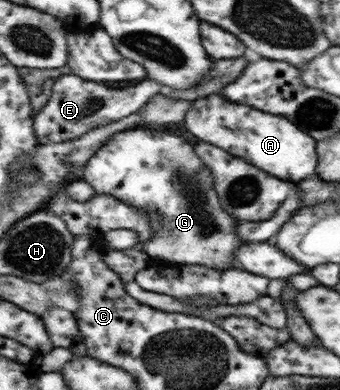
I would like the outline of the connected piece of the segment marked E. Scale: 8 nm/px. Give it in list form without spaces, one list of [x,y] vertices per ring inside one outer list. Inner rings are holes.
[[[63,75],[52,87],[51,99],[34,115],[37,141],[40,144],[60,144],[64,141],[80,139],[97,126],[104,126],[113,121],[123,120],[129,113],[135,113],[141,105],[145,105],[151,97],[161,91],[159,82],[143,79],[143,83],[129,89],[107,89],[105,85],[85,81],[77,75]],[[93,99],[93,103],[91,103]]]

